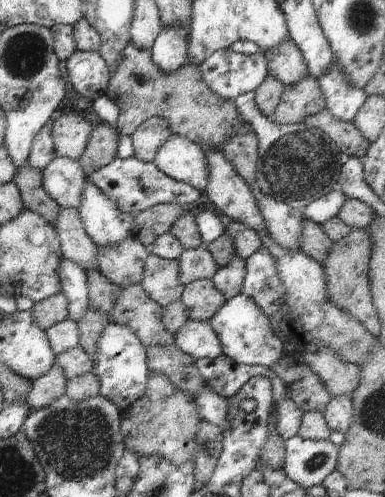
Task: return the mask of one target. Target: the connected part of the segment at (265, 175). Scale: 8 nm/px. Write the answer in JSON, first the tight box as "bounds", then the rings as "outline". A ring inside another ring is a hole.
{"bounds":[232,92,348,210],"outline":[[[247,92],[232,100],[242,121],[249,124],[258,141],[257,187],[269,197],[301,210],[312,201],[337,189],[341,166],[348,159],[338,150],[338,145],[319,128],[298,124],[272,122],[258,107],[255,92]]]}

